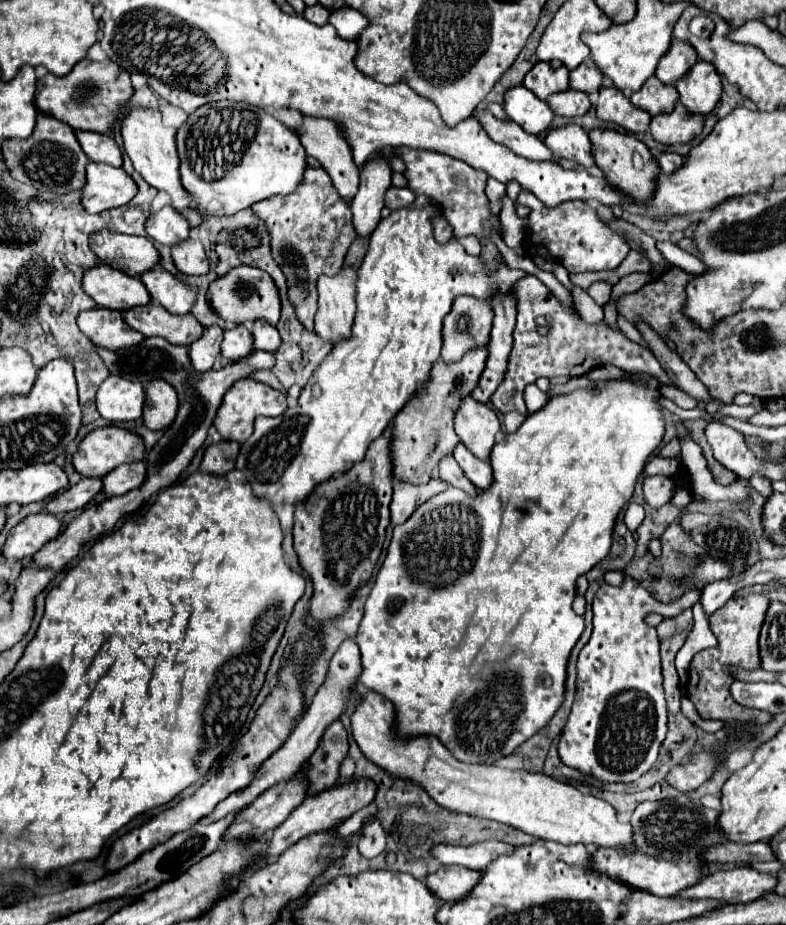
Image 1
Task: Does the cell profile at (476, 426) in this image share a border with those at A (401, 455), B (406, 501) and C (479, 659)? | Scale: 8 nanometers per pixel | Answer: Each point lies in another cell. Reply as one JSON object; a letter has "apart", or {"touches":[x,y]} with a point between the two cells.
{"A":{"touches":[454,418]},"B":"apart","C":{"touches":[491,451]}}

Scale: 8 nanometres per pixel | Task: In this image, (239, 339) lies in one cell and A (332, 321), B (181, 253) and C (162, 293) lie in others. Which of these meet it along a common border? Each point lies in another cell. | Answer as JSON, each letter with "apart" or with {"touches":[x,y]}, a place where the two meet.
{"A":"apart","B":"apart","C":"apart"}

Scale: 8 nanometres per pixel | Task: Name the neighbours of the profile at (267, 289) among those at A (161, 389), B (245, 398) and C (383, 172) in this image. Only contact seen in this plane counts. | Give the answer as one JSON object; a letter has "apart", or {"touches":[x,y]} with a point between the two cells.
{"A":"apart","B":"apart","C":"apart"}

